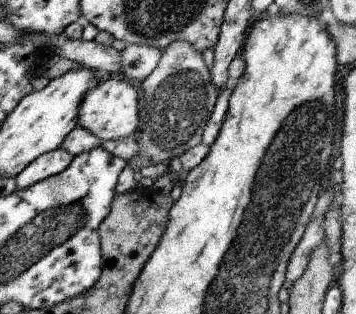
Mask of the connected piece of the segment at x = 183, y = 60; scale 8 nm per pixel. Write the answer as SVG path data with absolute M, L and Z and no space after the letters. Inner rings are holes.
M174 40L168 44L154 72L140 86L148 119L140 123L135 136L140 150L129 162L135 172L140 171L142 166L152 165L152 162L168 165L186 150L201 144L202 132L208 126L217 102L216 88L210 82L210 70L204 62L203 54L186 40Z

